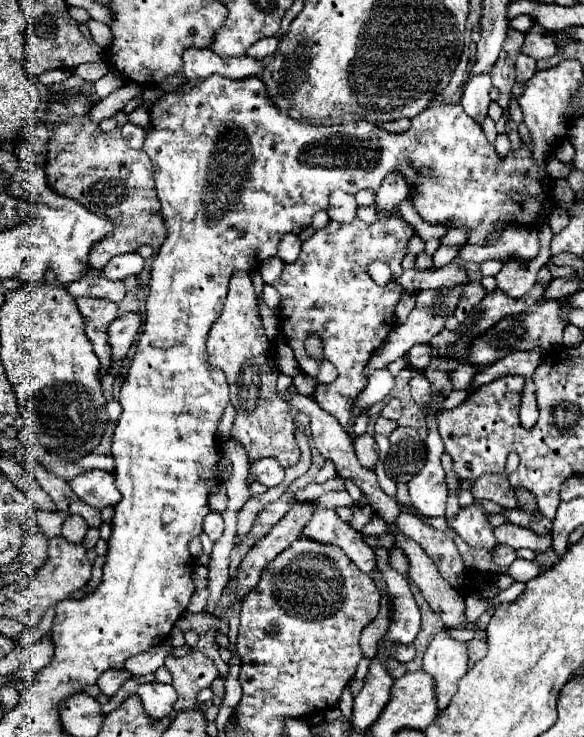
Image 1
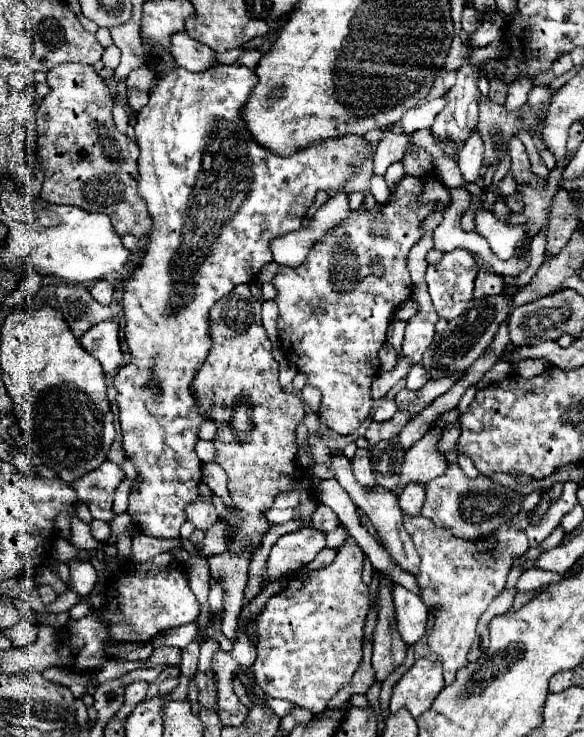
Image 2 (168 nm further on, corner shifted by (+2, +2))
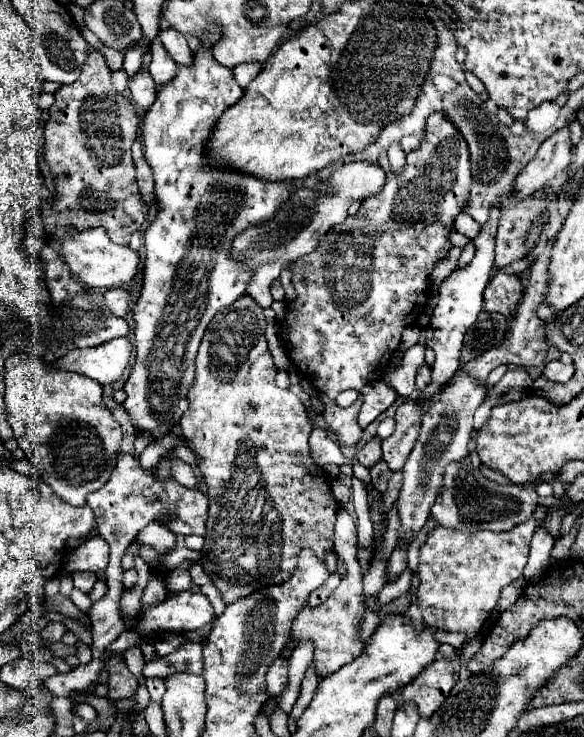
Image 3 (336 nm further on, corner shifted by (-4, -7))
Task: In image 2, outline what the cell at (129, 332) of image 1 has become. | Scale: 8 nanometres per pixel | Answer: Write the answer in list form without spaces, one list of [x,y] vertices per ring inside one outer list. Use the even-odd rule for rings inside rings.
[[[100,322],[92,326],[92,330],[88,330],[80,338],[80,346],[102,364],[106,374],[112,374],[122,364],[122,350],[116,322]]]

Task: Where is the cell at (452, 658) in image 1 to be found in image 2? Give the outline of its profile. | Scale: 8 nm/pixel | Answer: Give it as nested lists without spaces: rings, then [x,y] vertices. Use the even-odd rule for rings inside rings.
[[[404,516],[404,528],[412,536],[420,556],[420,568],[416,572],[416,582],[420,588],[418,596],[434,616],[434,626],[428,634],[428,646],[434,654],[438,654],[444,666],[444,680],[450,684],[456,678],[456,670],[468,664],[466,654],[472,646],[480,614],[506,586],[506,578],[514,560],[528,552],[528,538],[524,530],[508,524],[500,524],[488,538],[482,540],[458,538],[428,518]]]

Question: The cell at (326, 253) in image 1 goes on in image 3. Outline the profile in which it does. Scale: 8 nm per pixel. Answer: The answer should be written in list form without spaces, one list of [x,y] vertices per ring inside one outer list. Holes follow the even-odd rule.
[[[440,111],[428,117],[426,137],[418,151],[406,155],[406,169],[402,175],[390,173],[386,177],[384,189],[378,197],[362,201],[358,215],[348,217],[342,229],[332,229],[326,233],[320,247],[296,259],[292,265],[292,285],[296,289],[296,299],[288,305],[286,317],[282,321],[282,343],[304,379],[310,379],[324,401],[324,419],[328,431],[334,435],[340,447],[356,447],[362,439],[362,427],[358,427],[358,411],[362,407],[362,395],[350,405],[336,405],[336,395],[346,389],[362,391],[364,385],[372,383],[380,365],[390,365],[402,329],[406,325],[416,325],[418,317],[428,299],[428,277],[436,261],[448,255],[452,247],[448,243],[448,231],[454,225],[456,215],[462,205],[466,205],[472,187],[470,171],[470,151],[466,147],[464,135],[458,127],[446,119]]]

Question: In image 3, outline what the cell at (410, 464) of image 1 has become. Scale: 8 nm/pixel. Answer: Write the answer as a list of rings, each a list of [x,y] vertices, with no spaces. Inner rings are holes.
[[[380,459],[380,461],[370,469],[370,473],[372,473],[372,485],[374,485],[380,493],[384,493],[386,487],[388,487],[388,481],[390,481],[390,477],[392,477],[390,467],[386,467],[386,461]]]

